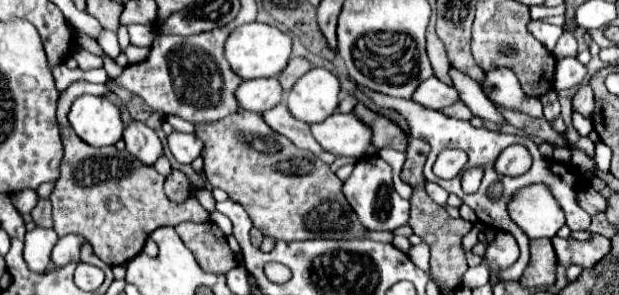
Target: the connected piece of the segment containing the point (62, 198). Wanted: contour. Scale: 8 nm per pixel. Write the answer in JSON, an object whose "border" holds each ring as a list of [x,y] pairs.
{"border":[[[76,80],[64,92],[60,92],[56,118],[58,118],[58,124],[60,124],[60,134],[62,134],[62,144],[64,144],[64,160],[60,164],[60,178],[56,182],[56,188],[50,194],[50,202],[52,202],[52,208],[54,208],[52,210],[54,230],[56,230],[58,236],[66,236],[66,234],[84,236],[94,246],[94,252],[100,260],[104,260],[110,266],[120,266],[120,264],[126,264],[128,260],[132,260],[136,254],[142,252],[146,236],[152,234],[156,228],[178,226],[180,222],[186,222],[186,220],[204,222],[210,214],[200,206],[200,202],[194,196],[190,196],[186,202],[180,202],[180,204],[168,200],[168,196],[164,194],[164,176],[158,174],[152,166],[146,166],[138,158],[130,156],[126,150],[118,150],[116,146],[94,148],[94,146],[86,144],[84,140],[80,140],[76,136],[76,132],[72,130],[72,126],[66,120],[70,104],[78,96],[84,94],[102,96],[108,90],[110,88],[106,84],[90,84],[86,80]]]}

